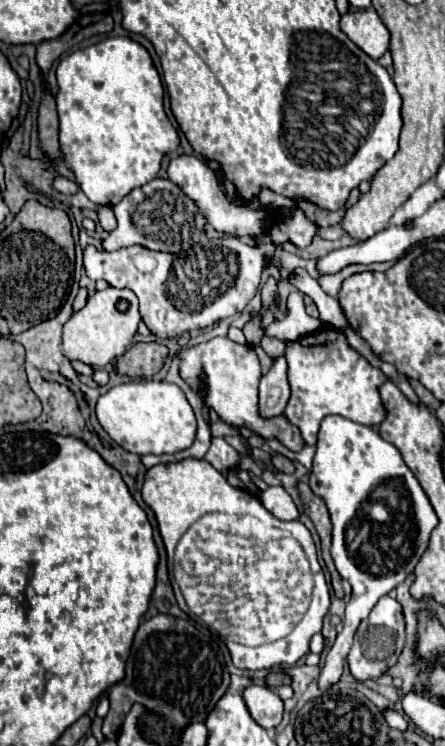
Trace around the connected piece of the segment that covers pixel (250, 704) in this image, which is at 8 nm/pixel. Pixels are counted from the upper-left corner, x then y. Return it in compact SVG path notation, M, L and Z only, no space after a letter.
M247 686L243 700L253 720L265 730L275 730L283 718L283 700L267 686Z

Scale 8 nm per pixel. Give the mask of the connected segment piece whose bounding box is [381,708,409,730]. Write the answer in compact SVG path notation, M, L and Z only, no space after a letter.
M381 710L383 712L383 716L385 716L385 720L387 720L387 724L391 726L391 728L399 728L399 730L407 730L407 722L405 722L405 718L401 716L401 714L397 714L397 712L393 712L393 710Z

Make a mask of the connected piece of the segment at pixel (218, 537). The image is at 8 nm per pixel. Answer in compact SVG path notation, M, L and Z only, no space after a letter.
M197 458L149 468L149 472L145 472L141 496L155 512L167 550L170 579L175 576L181 588L181 594L174 594L178 605L190 618L208 627L213 635L232 640L227 642L227 648L237 668L263 670L279 664L295 664L309 652L309 640L313 634L321 632L323 616L331 600L323 570L317 562L315 542L299 520L275 518L257 496L231 486L207 460Z

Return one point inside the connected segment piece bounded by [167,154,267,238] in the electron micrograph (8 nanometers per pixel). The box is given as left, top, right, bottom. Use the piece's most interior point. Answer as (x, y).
(191, 174)

